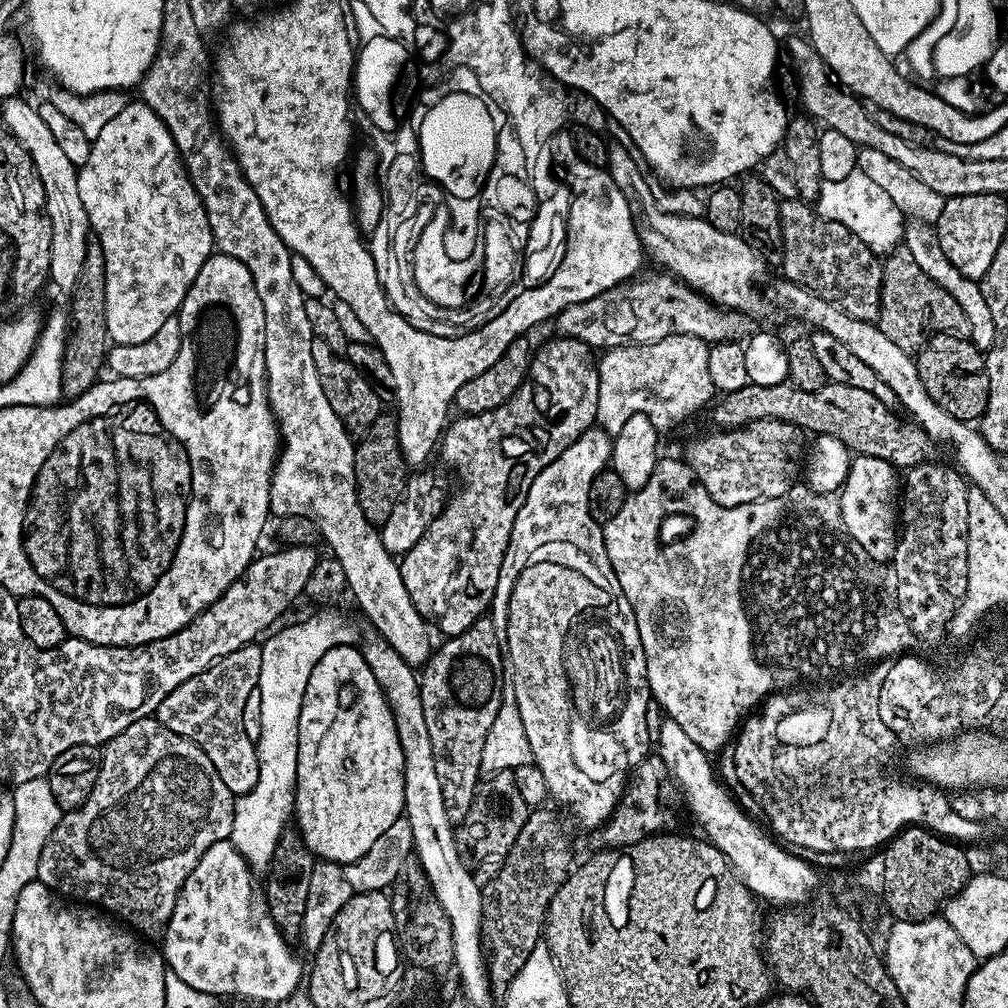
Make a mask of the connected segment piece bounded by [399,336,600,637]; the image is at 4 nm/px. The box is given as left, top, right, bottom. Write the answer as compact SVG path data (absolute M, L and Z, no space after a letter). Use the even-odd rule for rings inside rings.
M569 336L555 339L535 349L528 377L506 403L477 416L457 415L445 427L438 445L438 456L450 467L464 468L460 472L464 489L445 503L426 534L404 553L399 566L402 582L406 582L406 590L416 611L425 621L436 620L445 637L462 634L491 609L494 590L498 586L498 570L510 542L510 530L518 510L522 510L522 502L526 502L534 478L538 478L538 474L542 474L542 470L587 428L596 424L600 381L597 353L586 342L578 342Z

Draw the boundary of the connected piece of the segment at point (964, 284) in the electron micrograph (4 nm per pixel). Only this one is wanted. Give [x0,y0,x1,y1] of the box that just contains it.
[902,219,998,350]

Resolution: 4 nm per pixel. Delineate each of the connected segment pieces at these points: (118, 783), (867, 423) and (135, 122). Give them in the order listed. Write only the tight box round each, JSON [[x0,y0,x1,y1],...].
[[36,718,235,937],[710,382,932,470],[76,106,214,344]]

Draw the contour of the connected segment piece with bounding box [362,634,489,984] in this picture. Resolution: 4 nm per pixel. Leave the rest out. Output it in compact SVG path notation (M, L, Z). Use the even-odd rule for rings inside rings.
M369 636L369 640L362 644L364 660L370 666L382 694L388 699L404 751L404 816L412 827L414 856L426 874L431 895L438 898L442 910L446 910L446 918L450 918L456 955L454 968L455 971L458 970L458 980L480 984L480 980L489 978L486 949L481 937L483 894L474 884L473 869L464 865L460 858L458 836L456 840L452 833L455 832L454 826L446 818L446 802L442 802L442 782L438 782L438 770L434 770L434 750L430 746L430 734L426 734L426 718L422 714L418 672L381 636Z

